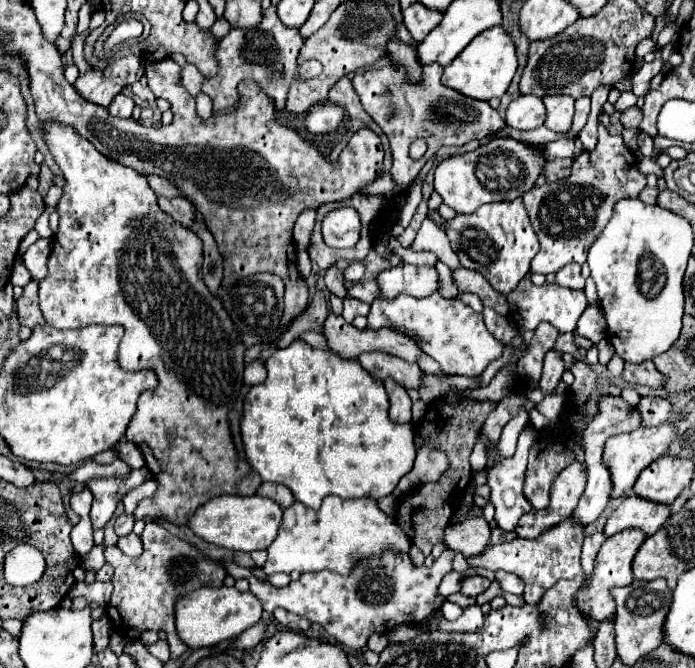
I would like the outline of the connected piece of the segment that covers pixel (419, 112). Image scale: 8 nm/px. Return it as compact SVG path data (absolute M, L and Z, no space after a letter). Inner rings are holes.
M438 63L424 67L424 87L392 87L392 83L400 79L400 75L392 71L392 67L366 69L352 77L352 85L360 97L364 111L380 125L380 129L390 139L390 149L392 149L390 175L396 181L396 185L402 189L408 189L408 185L416 179L424 163L430 157L434 157L440 147L466 145L468 141L474 139L480 141L490 135L496 135L500 129L506 127L506 121L486 101L468 99L444 87L440 83L440 77L442 77L442 67ZM386 85L390 85L392 91L384 91ZM414 139L424 139L428 143L428 151L420 161L414 161L408 155L408 147Z

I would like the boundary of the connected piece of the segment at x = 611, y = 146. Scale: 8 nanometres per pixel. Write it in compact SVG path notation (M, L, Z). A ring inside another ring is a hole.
M604 125L598 127L598 145L594 151L584 151L580 157L574 159L572 165L572 175L568 179L562 179L560 183L546 183L542 187L534 187L530 189L522 199L524 199L524 207L530 215L532 227L540 239L540 251L538 255L532 259L532 273L556 273L560 267L564 267L566 263L584 263L590 245L598 239L600 231L606 227L610 215L612 215L612 207L624 199L624 197L638 197L640 191L646 187L646 175L638 171L638 159L634 157L634 153L624 145L622 137L612 137Z

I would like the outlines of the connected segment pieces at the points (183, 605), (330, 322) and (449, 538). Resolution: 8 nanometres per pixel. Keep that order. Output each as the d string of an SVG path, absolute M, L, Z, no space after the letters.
M204 587L198 591L190 591L182 599L178 599L174 607L174 617L180 641L194 651L200 647L218 645L220 641L240 635L244 629L252 627L256 619L262 617L262 607L260 601L250 591L240 593L236 591L236 587L218 587L218 589Z
M332 312L322 325L322 335L328 341L328 349L348 361L358 359L358 355L366 351L382 351L414 363L422 353L420 347L416 347L416 343L412 343L412 339L406 335L400 335L392 329L358 329L344 321L341 315L336 316Z
M484 517L464 519L460 523L450 523L444 531L444 545L454 553L462 553L466 557L478 555L490 541L490 527Z

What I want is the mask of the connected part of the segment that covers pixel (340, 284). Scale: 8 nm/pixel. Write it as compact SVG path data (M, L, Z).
M330 267L326 271L326 287L330 293L334 293L336 297L344 299L346 297L346 287L344 287L344 277L336 267Z

